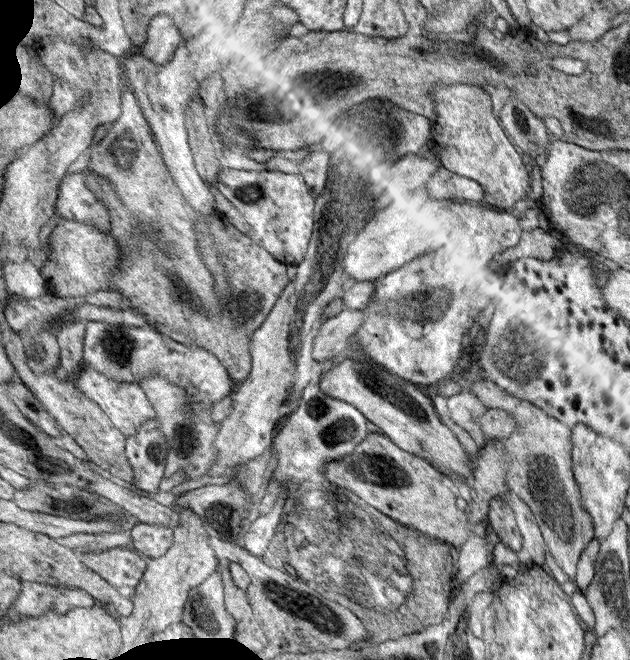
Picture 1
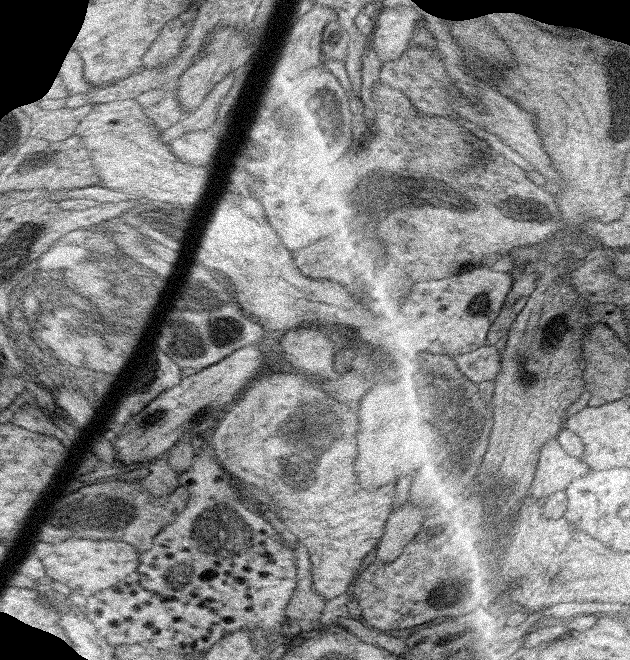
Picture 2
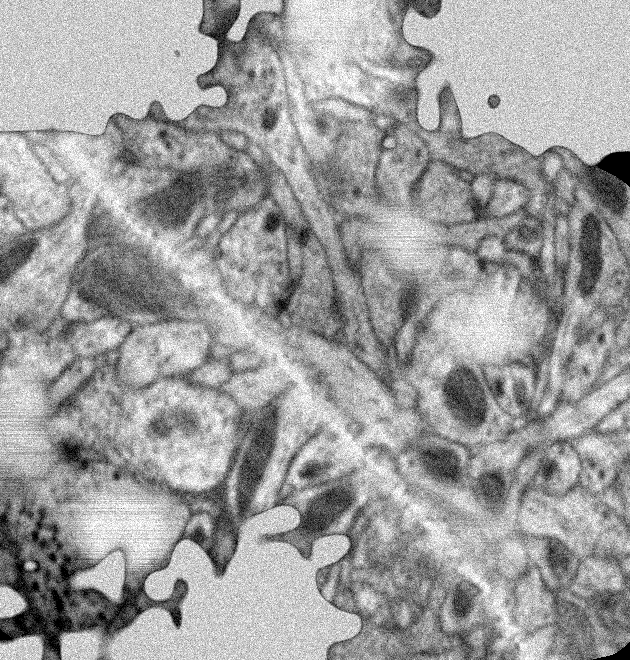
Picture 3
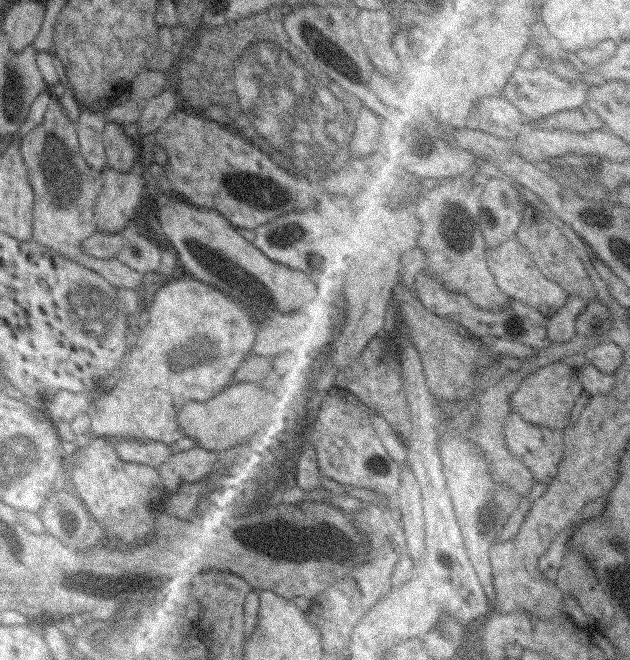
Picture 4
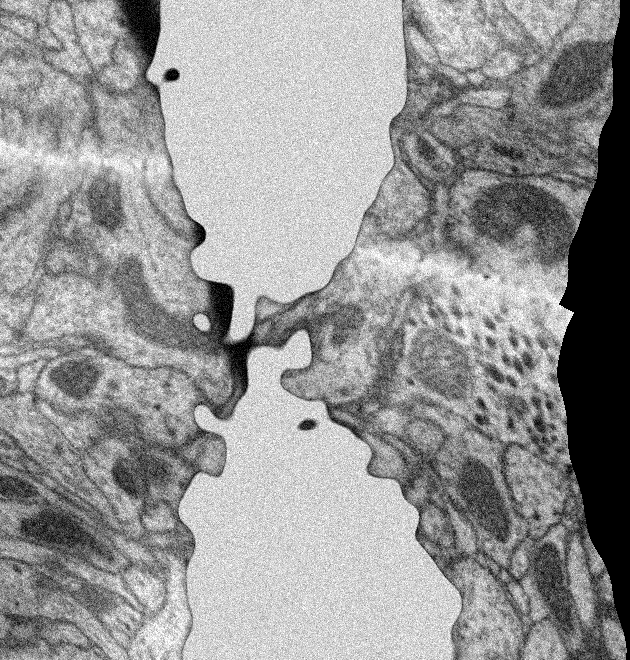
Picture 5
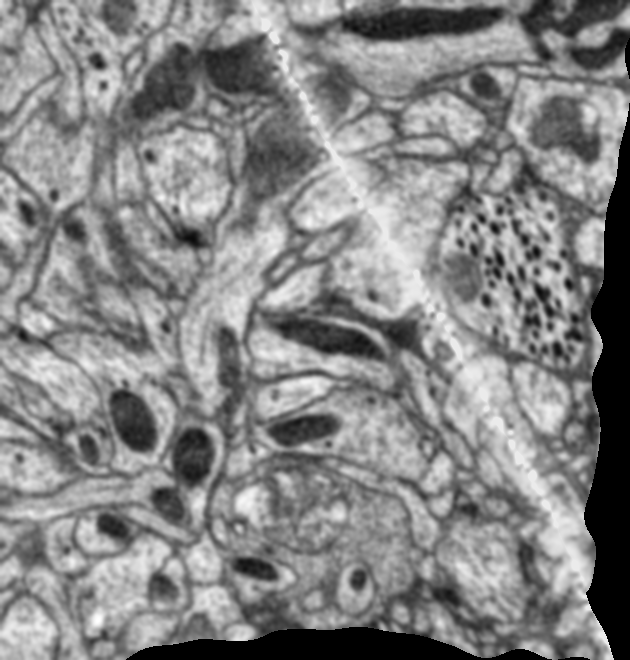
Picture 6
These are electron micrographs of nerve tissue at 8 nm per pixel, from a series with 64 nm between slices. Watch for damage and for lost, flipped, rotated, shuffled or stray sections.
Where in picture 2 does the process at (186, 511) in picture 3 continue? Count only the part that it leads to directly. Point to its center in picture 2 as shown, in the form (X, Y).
(123, 511)

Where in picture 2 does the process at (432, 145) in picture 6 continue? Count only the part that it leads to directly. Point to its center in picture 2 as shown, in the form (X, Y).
(404, 523)

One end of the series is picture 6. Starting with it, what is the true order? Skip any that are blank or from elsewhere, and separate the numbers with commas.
6, 3, 4, 1, 5, 2

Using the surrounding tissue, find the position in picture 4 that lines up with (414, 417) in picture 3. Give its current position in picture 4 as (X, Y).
(398, 237)

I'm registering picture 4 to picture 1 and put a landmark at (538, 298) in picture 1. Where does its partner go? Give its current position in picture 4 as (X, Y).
(67, 355)

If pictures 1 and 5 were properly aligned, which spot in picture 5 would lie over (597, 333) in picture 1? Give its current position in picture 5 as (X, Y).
(552, 374)

